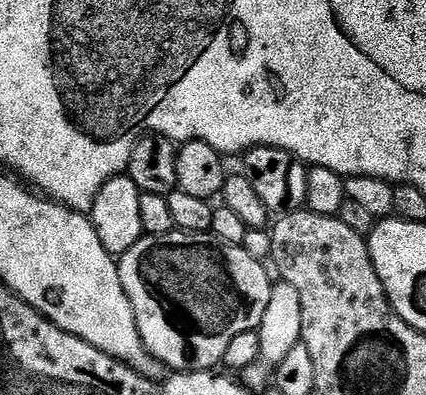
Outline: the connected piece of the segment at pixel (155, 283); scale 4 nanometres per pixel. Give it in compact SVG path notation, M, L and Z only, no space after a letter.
M174 231L158 237L148 235L141 237L139 243L135 243L135 247L131 247L131 251L127 251L119 259L117 270L123 283L123 291L133 308L135 323L139 327L139 335L143 339L145 350L156 361L160 361L166 370L179 373L203 373L216 370L218 368L216 365L220 366L224 362L225 352L227 351L227 346L231 343L231 339L236 339L238 335L243 335L243 331L256 331L261 328L263 311L267 311L267 303L271 303L271 291L273 290L274 282L269 281L270 270L268 268L265 270L247 250L248 248L240 245L225 245L222 241L218 241L209 235Z

